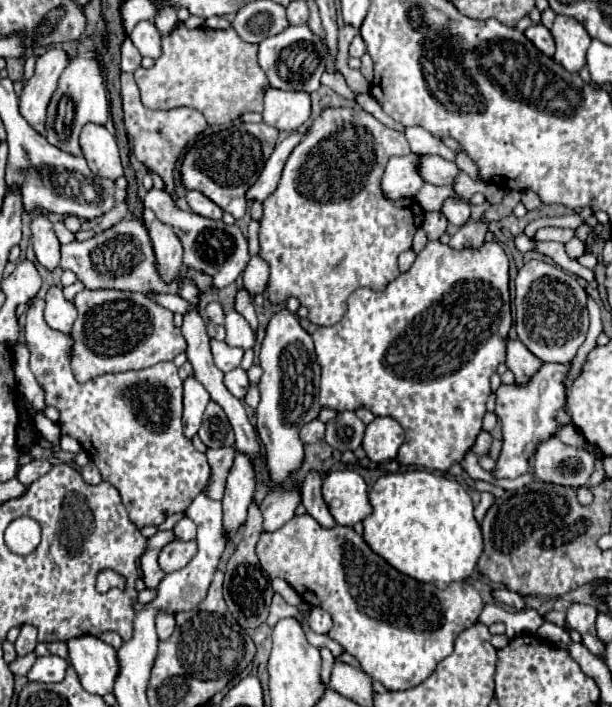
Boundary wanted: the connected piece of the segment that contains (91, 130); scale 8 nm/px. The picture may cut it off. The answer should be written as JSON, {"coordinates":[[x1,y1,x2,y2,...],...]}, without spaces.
{"coordinates":[[86,125,86,129,82,129,80,145,84,151,84,159,88,161,88,167,94,175,110,181,116,181,124,175,116,137,106,131,106,127]]}

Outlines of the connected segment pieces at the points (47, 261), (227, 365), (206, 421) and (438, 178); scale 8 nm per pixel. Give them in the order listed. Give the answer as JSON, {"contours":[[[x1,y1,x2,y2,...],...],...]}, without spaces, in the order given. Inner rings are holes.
{"contours":[[[34,215,30,229,38,263,48,271,54,271,60,263,60,241,52,229,52,223,46,219,46,215]],[[212,339,210,345,212,345,214,363,216,363,218,369,222,369,224,373,228,373,228,371,240,367,240,363,242,363,242,355,244,355,242,349,230,347,230,345,226,345,224,341,216,341,216,339]],[[214,401,208,403,202,419,202,427,198,431,202,443,210,449,234,445,234,431,230,429,228,417,222,413,222,407]],[[422,155,422,177,432,185,454,185,460,169,454,161,436,155]]]}

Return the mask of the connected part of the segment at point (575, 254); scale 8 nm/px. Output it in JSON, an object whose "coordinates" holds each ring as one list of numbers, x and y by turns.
{"coordinates":[[570,239,568,243,566,243,566,253,568,253,568,257,570,259,578,259,578,257,582,257,584,255,584,241,580,241,580,239]]}

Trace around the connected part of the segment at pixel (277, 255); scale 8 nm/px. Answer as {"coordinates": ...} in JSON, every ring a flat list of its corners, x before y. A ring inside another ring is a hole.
{"coordinates":[[328,107,320,113,320,117,310,125,310,129,306,131,304,139,294,147,294,151,290,153,284,171,282,171,282,179,278,183,278,189,264,201,264,215,260,219,260,257,264,261,270,263,270,279,268,279,268,299,272,303,284,303,286,297,294,295,300,299,300,303,308,309,308,319,316,325,334,325,342,319,344,311,346,311,346,299,348,295,358,289,358,287,370,287,374,291,382,291,390,281,394,281,400,271,398,271,398,255,402,251,408,251,412,247,412,237,416,233,416,229,422,225,424,221,424,209,416,203,416,199,410,197,402,197,402,199,390,199,384,195,382,191,382,175,386,169,386,163,390,161,390,157,402,157,408,155,408,141,404,137,404,133,386,127,384,123,380,123,372,113,364,111,364,109,350,109,350,107]]}

